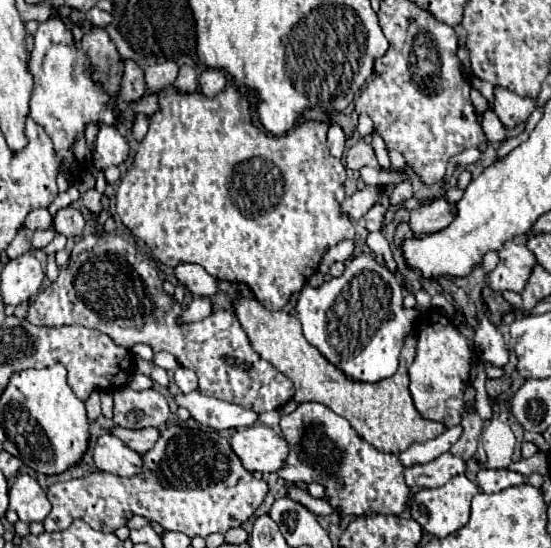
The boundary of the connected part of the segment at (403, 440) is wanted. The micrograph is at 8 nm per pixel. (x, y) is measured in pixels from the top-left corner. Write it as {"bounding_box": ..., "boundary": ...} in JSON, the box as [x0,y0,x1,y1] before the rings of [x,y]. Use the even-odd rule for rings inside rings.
{"bounding_box":[234,295,446,455],"boundary":[[[238,295],[238,299],[234,301],[234,313],[242,329],[246,331],[252,349],[260,357],[270,361],[280,373],[292,379],[296,387],[296,403],[318,401],[330,407],[340,417],[348,419],[354,431],[378,451],[398,455],[406,451],[412,443],[426,443],[444,433],[446,427],[442,423],[428,421],[416,411],[412,395],[408,391],[408,368],[416,355],[417,342],[414,335],[405,337],[399,358],[400,367],[392,377],[382,379],[378,383],[360,383],[348,379],[338,367],[324,359],[316,347],[312,347],[304,339],[300,321],[294,315],[286,311],[268,311],[256,299],[244,295]]]}

